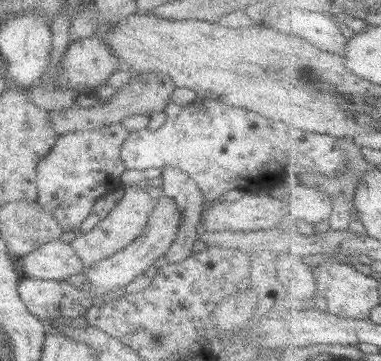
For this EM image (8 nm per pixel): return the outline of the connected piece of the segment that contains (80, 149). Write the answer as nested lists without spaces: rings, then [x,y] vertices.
[[[120,123],[92,131],[68,132],[59,135],[50,154],[37,167],[38,200],[50,210],[63,231],[76,231],[88,219],[92,207],[104,194],[124,187],[120,176],[126,170],[121,149],[128,138],[128,128]]]

